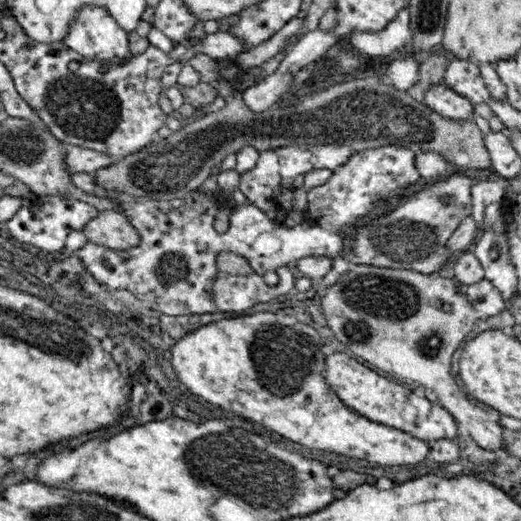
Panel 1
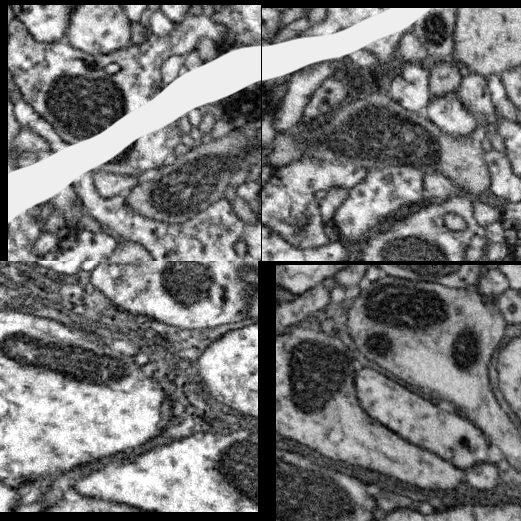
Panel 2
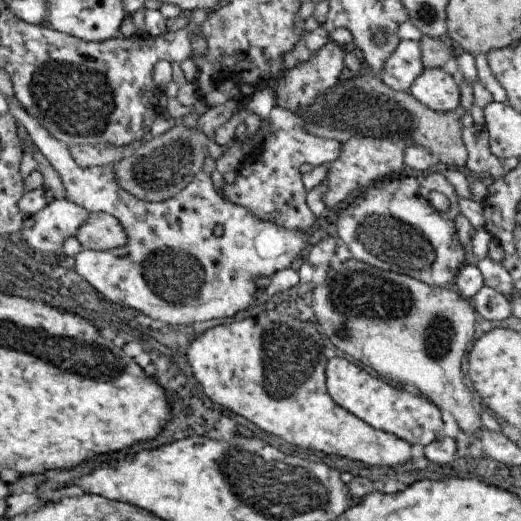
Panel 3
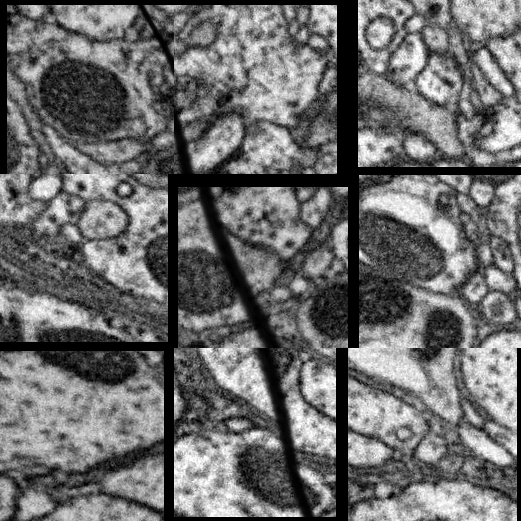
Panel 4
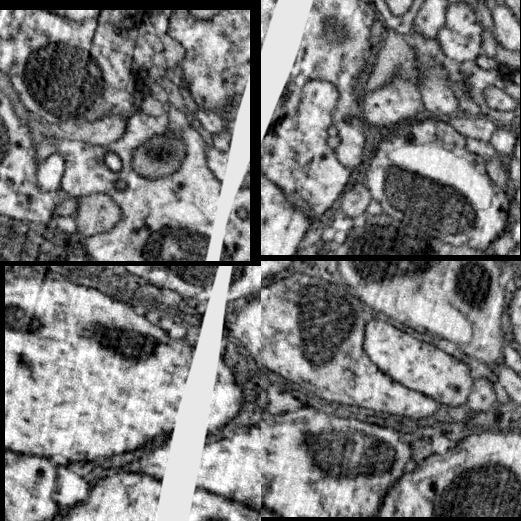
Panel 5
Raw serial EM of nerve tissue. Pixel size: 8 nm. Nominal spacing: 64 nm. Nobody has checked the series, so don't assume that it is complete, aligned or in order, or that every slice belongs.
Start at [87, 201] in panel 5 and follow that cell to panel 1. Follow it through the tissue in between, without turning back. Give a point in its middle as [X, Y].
[112, 231]

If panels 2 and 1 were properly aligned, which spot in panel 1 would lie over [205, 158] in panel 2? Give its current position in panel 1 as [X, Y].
[188, 139]

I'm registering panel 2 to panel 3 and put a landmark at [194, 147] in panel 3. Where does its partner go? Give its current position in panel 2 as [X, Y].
[215, 168]

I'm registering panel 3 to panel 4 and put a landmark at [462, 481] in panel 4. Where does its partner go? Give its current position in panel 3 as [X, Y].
[472, 479]

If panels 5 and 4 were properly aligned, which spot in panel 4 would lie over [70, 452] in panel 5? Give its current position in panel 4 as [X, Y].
[44, 470]

